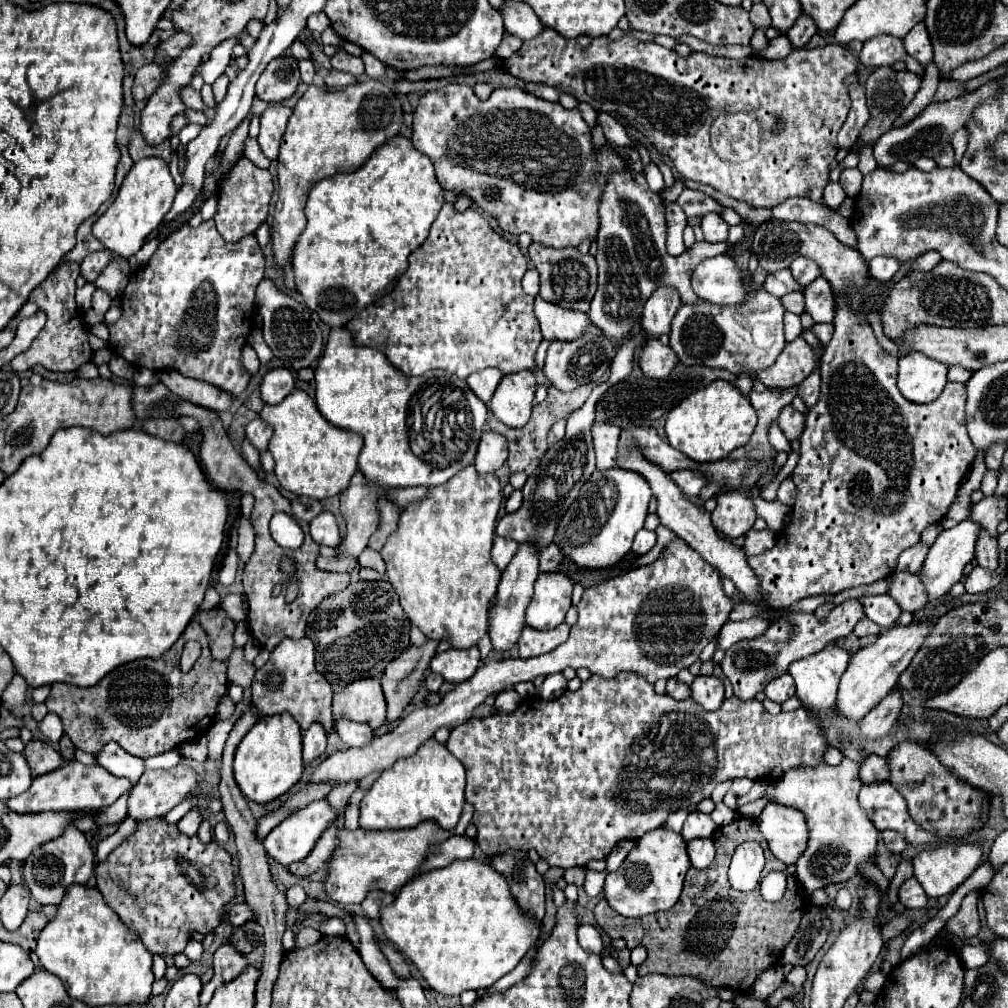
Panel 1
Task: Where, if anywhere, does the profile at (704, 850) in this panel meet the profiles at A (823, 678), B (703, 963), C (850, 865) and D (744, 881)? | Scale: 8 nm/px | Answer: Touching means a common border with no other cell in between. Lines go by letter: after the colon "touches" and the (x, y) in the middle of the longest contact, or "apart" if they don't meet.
A: apart
B: touches (711, 861)
C: apart
D: apart

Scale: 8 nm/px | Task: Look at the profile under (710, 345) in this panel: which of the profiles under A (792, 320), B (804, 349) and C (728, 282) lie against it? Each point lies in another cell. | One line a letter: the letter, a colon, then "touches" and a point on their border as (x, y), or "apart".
A: touches (782, 327)
B: touches (776, 359)
C: touches (749, 299)

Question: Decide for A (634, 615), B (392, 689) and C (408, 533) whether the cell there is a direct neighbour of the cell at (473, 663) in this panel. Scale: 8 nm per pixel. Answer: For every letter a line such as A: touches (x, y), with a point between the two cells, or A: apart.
A: touches (470, 676)
B: touches (430, 662)
C: touches (462, 649)

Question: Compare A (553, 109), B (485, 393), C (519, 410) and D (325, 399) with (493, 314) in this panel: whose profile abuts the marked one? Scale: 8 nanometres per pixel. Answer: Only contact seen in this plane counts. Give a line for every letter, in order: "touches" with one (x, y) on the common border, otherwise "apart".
A: touches (509, 236)
B: touches (486, 368)
C: touches (516, 372)
D: touches (397, 368)

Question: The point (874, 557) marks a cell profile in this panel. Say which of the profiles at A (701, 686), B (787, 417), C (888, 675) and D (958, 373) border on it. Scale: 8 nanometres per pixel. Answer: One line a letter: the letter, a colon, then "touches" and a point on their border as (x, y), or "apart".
A: apart
B: touches (804, 427)
C: apart
D: touches (956, 382)

